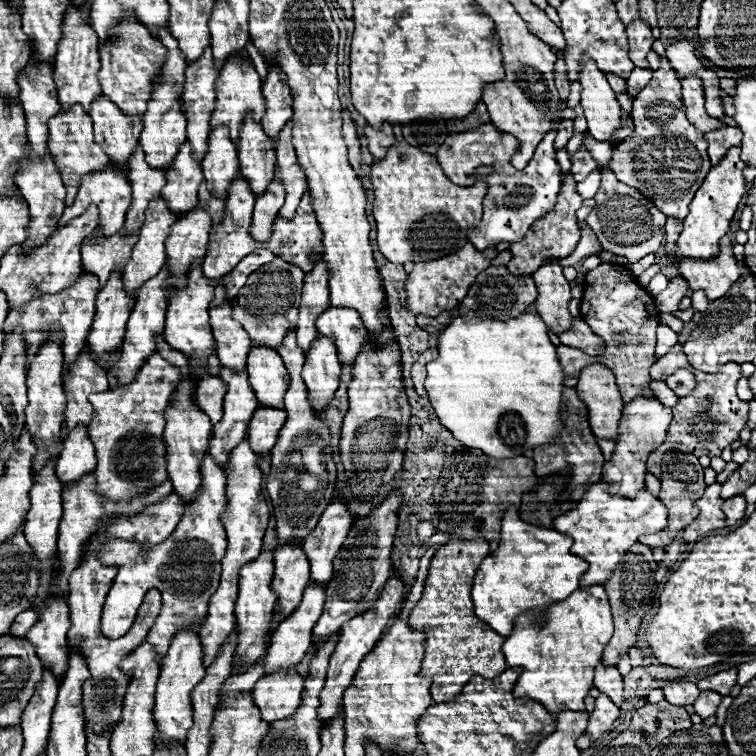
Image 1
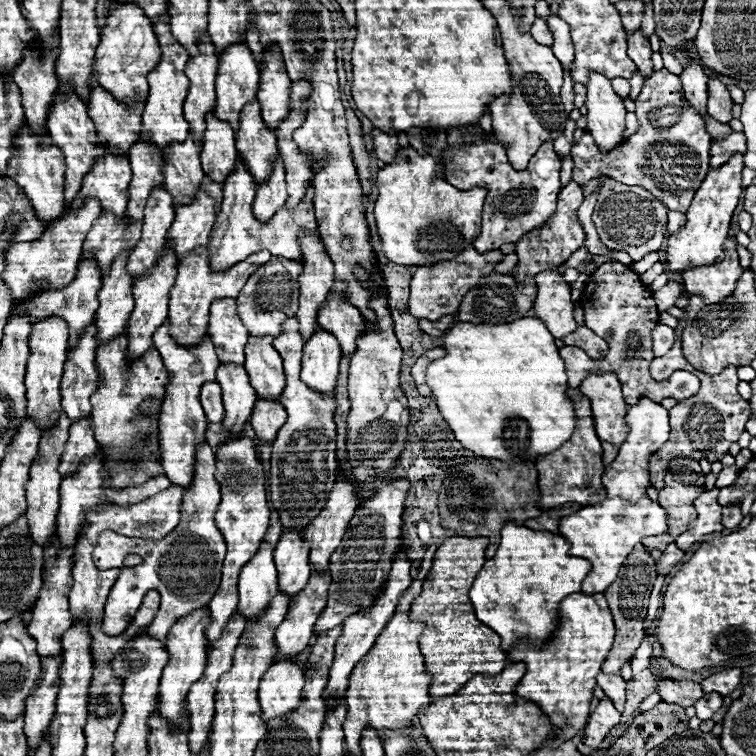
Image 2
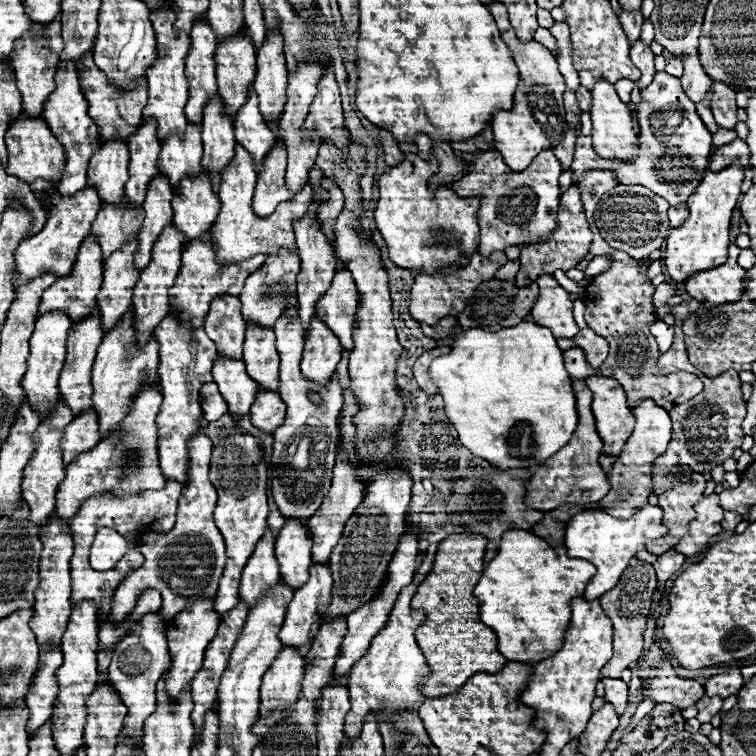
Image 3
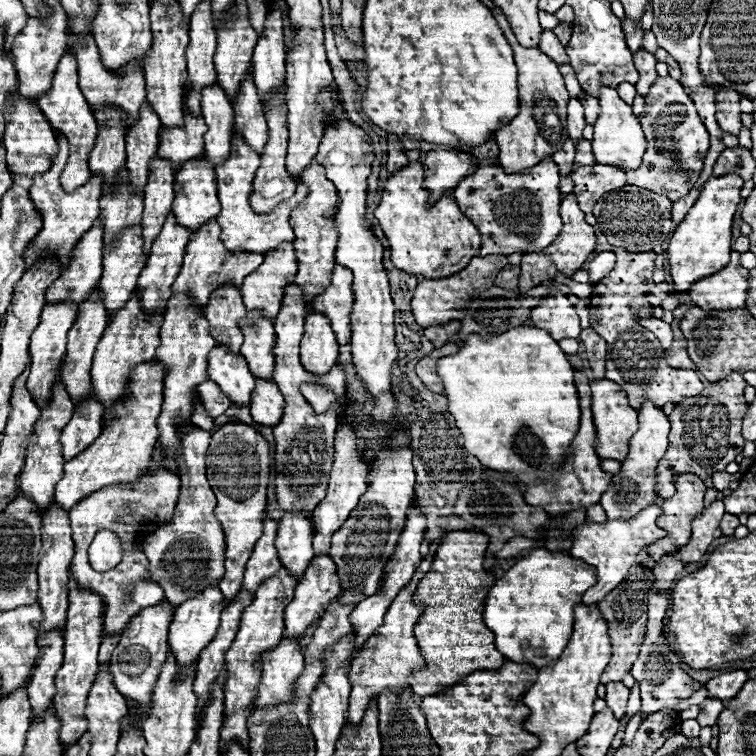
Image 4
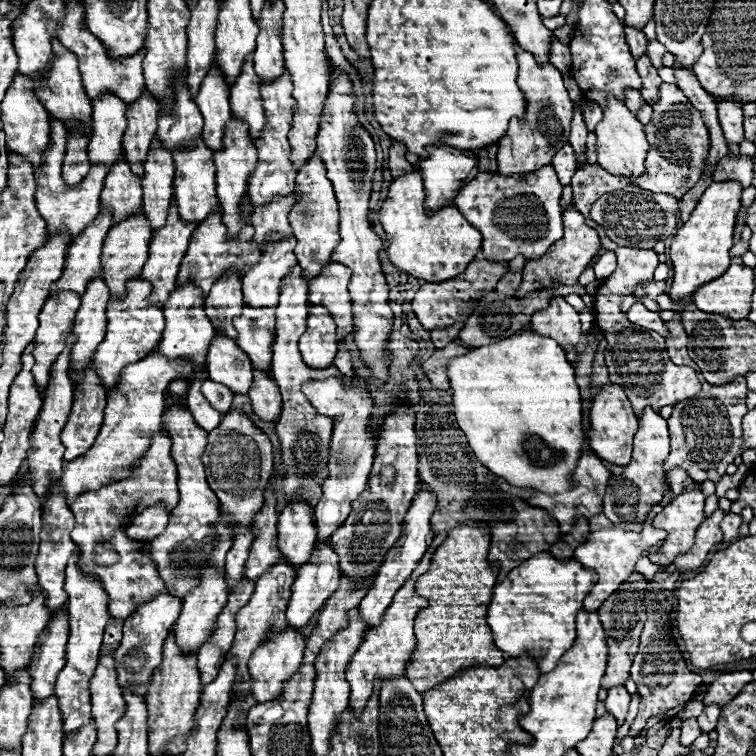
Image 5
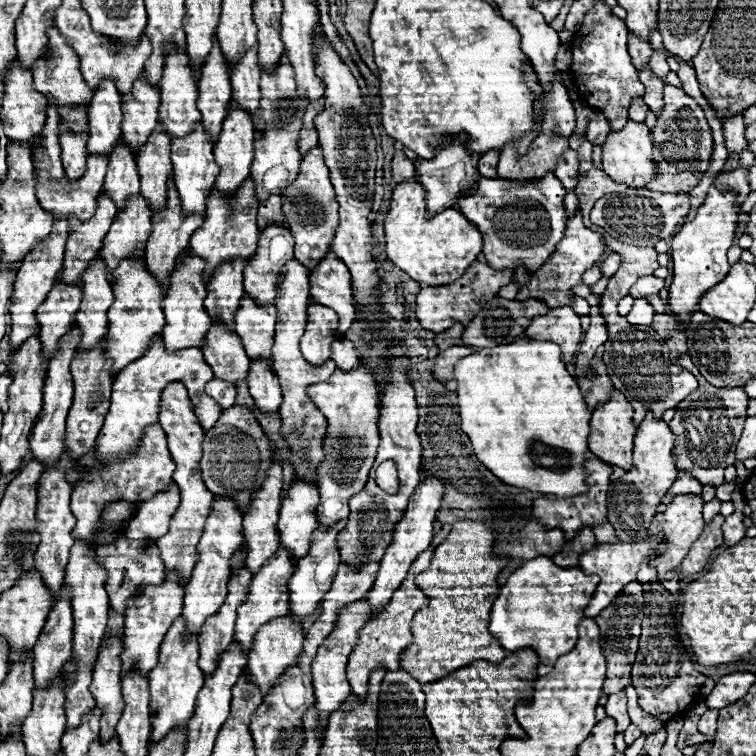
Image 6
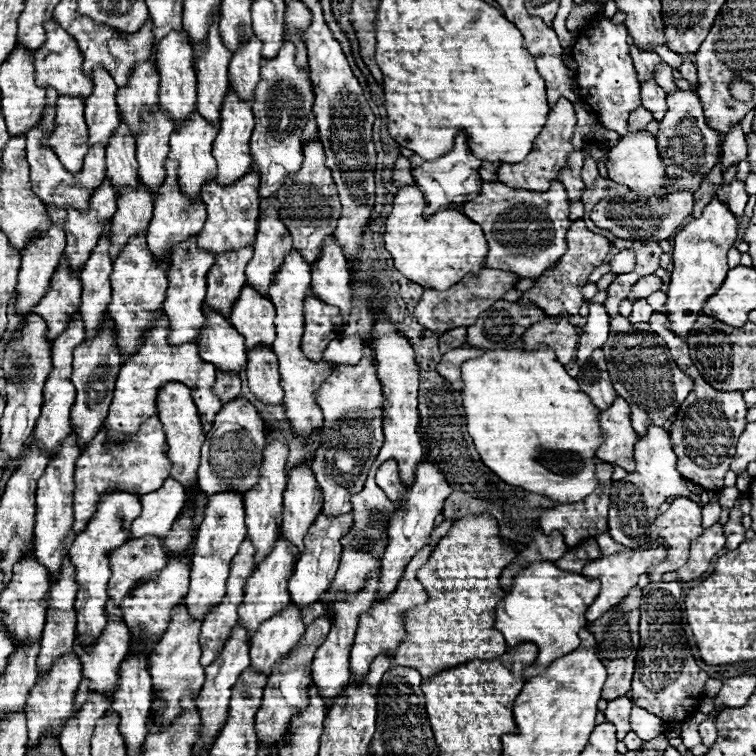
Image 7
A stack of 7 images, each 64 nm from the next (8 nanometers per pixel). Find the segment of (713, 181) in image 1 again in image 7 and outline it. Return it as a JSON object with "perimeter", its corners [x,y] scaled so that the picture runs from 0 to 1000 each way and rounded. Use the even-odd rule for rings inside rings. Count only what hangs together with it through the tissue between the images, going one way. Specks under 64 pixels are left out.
{"perimeter":[[[944,257],[939,270],[929,278],[929,286],[910,294],[894,312],[892,312],[892,331],[889,331],[889,373],[884,376],[884,399],[881,399],[881,415],[886,423],[886,437],[902,447],[910,444],[915,437],[915,429],[921,426],[921,418],[926,415],[926,407],[931,405],[931,397],[952,376],[958,373],[958,365],[963,362],[960,349],[960,333],[974,320],[974,286],[966,280],[966,275],[950,265]]]}

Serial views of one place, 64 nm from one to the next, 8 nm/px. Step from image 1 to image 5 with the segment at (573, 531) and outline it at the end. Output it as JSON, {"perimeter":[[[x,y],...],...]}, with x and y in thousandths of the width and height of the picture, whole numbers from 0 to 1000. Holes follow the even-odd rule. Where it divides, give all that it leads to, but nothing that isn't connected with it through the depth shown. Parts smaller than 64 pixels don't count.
{"perimeter":[[[868,667],[862,669],[862,675],[857,677],[852,693],[849,693],[849,704],[836,704],[836,701],[825,701],[820,696],[810,696],[810,698],[796,698],[796,701],[783,701],[775,712],[775,717],[770,717],[762,728],[759,728],[759,738],[767,741],[767,746],[772,746],[772,751],[783,751],[794,767],[788,770],[788,775],[780,780],[780,786],[772,791],[772,804],[775,807],[791,807],[794,799],[810,786],[815,783],[815,778],[831,767],[831,762],[839,757],[841,741],[860,728],[862,722],[868,722],[870,717],[876,717],[881,712],[881,704],[873,698],[862,696],[862,688],[868,680],[876,677],[876,669]]]}

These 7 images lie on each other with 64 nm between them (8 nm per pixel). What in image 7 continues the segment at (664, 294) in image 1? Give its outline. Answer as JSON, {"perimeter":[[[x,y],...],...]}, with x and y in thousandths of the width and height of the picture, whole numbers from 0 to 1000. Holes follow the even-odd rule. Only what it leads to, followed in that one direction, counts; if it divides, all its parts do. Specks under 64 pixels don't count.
{"perimeter":[[[865,362],[862,365],[854,365],[839,376],[839,381],[831,389],[831,397],[841,399],[847,394],[857,394],[864,386],[873,384],[873,378],[876,378],[876,370],[873,368],[868,368]]]}

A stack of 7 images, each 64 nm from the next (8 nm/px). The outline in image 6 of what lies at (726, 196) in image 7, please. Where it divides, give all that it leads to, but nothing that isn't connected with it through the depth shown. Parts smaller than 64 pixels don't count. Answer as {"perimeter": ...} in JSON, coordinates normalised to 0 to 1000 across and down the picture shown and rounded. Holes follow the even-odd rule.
{"perimeter":[[[976,220],[976,222],[968,225],[968,228],[958,228],[958,225],[955,225],[955,228],[944,235],[944,243],[947,243],[947,249],[974,249],[974,254],[976,254],[976,272],[981,272],[987,257],[992,254],[989,222]]]}

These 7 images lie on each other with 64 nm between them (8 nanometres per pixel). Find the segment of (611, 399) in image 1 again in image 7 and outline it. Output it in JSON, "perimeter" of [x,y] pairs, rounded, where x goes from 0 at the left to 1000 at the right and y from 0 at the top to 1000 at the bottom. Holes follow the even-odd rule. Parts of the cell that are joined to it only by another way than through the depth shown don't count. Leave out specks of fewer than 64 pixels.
{"perimeter":[[[815,524],[807,540],[791,548],[794,569],[799,571],[796,587],[788,595],[788,606],[810,616],[820,616],[828,624],[839,622],[839,587],[844,574],[833,563],[833,537],[823,524]]]}

